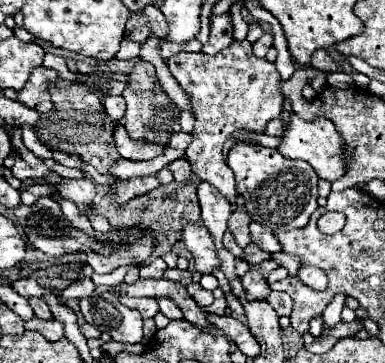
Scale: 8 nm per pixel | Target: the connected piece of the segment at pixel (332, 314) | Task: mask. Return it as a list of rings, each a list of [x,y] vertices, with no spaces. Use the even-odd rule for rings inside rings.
[[[336,294],[332,298],[332,302],[326,306],[324,310],[324,332],[328,332],[332,326],[336,326],[340,322],[340,312],[344,308],[344,302],[346,302],[346,294]]]

